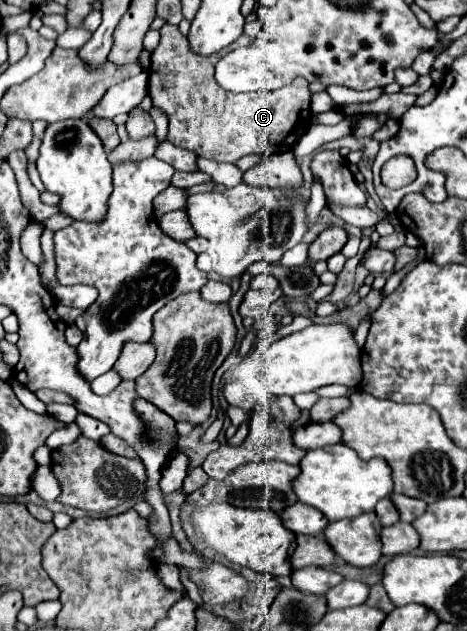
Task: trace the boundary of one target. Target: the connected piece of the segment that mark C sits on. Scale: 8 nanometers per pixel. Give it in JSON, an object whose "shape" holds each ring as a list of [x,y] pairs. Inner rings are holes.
{"shape":[[[163,25],[159,33],[161,41],[151,55],[149,93],[153,105],[169,115],[167,141],[173,145],[217,163],[237,163],[249,153],[267,157],[269,153],[291,149],[301,133],[307,131],[311,123],[311,93],[305,79],[297,77],[291,85],[267,93],[231,93],[215,81],[215,63],[235,47],[247,45],[247,35],[213,55],[197,55],[187,37],[179,33],[179,27]],[[239,103],[243,103],[243,109],[239,109]]]}

